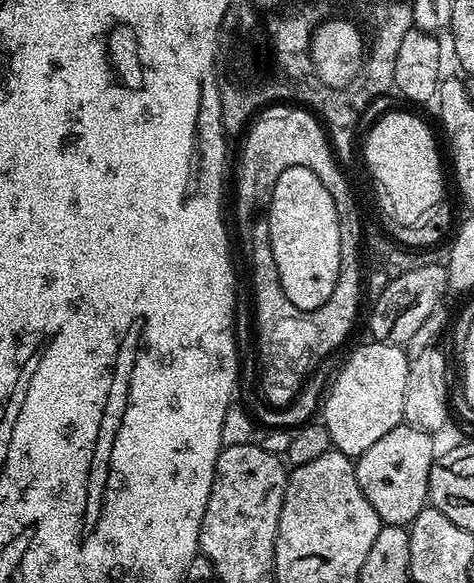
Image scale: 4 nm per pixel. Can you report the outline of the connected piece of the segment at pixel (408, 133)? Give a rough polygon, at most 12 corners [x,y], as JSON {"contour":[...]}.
{"contour":[[386,114],[366,166],[400,225],[443,201],[434,134]]}

